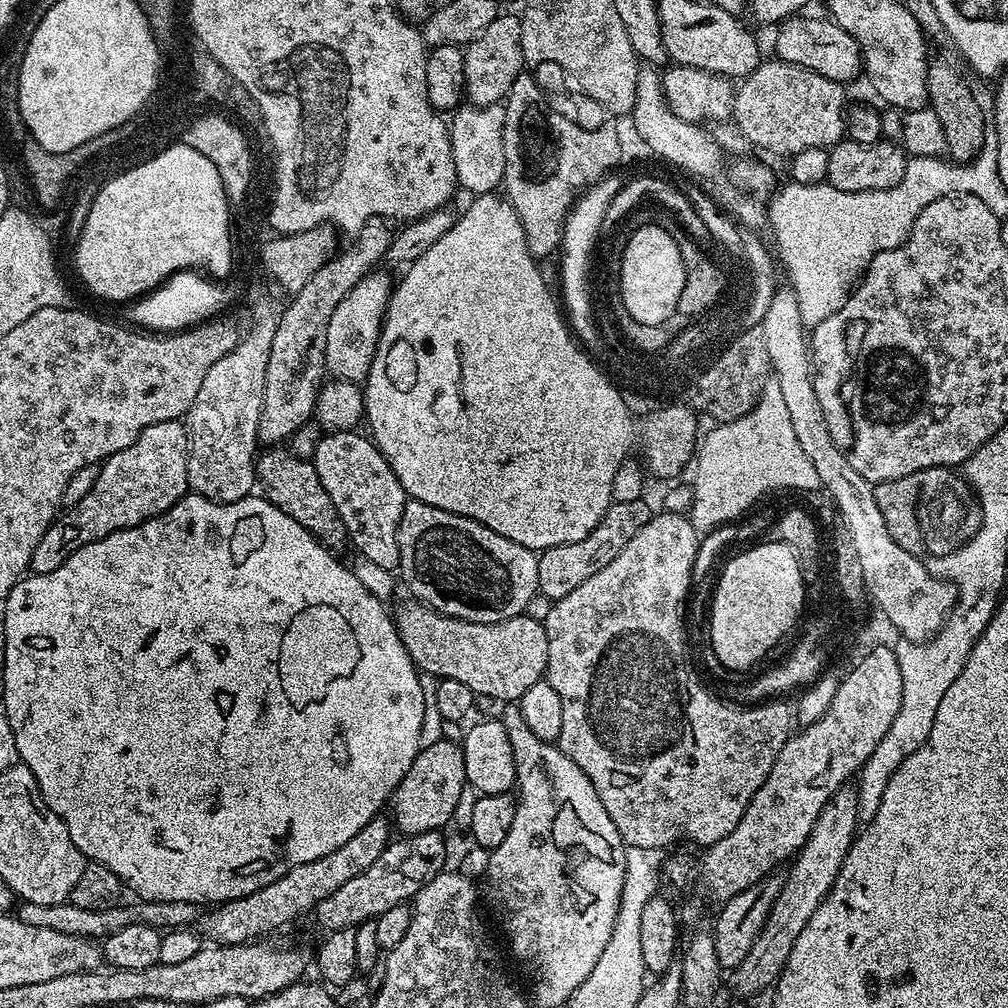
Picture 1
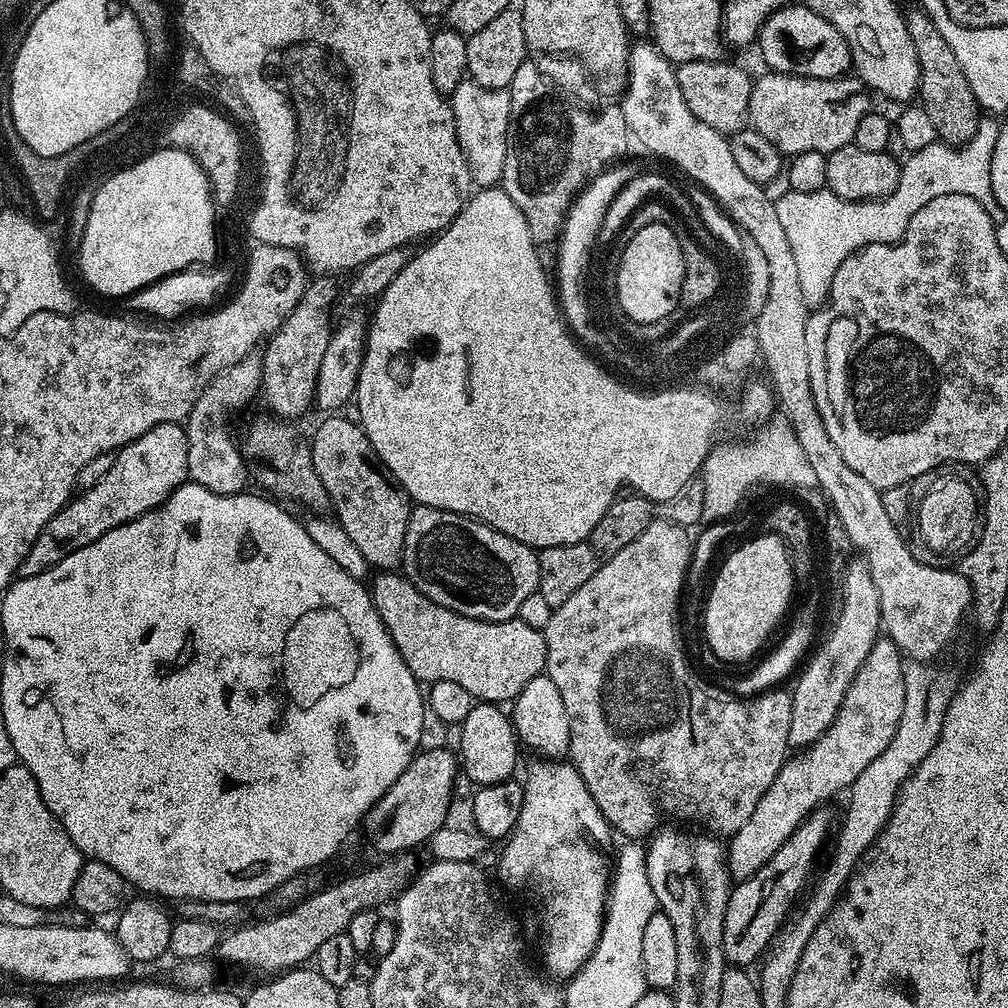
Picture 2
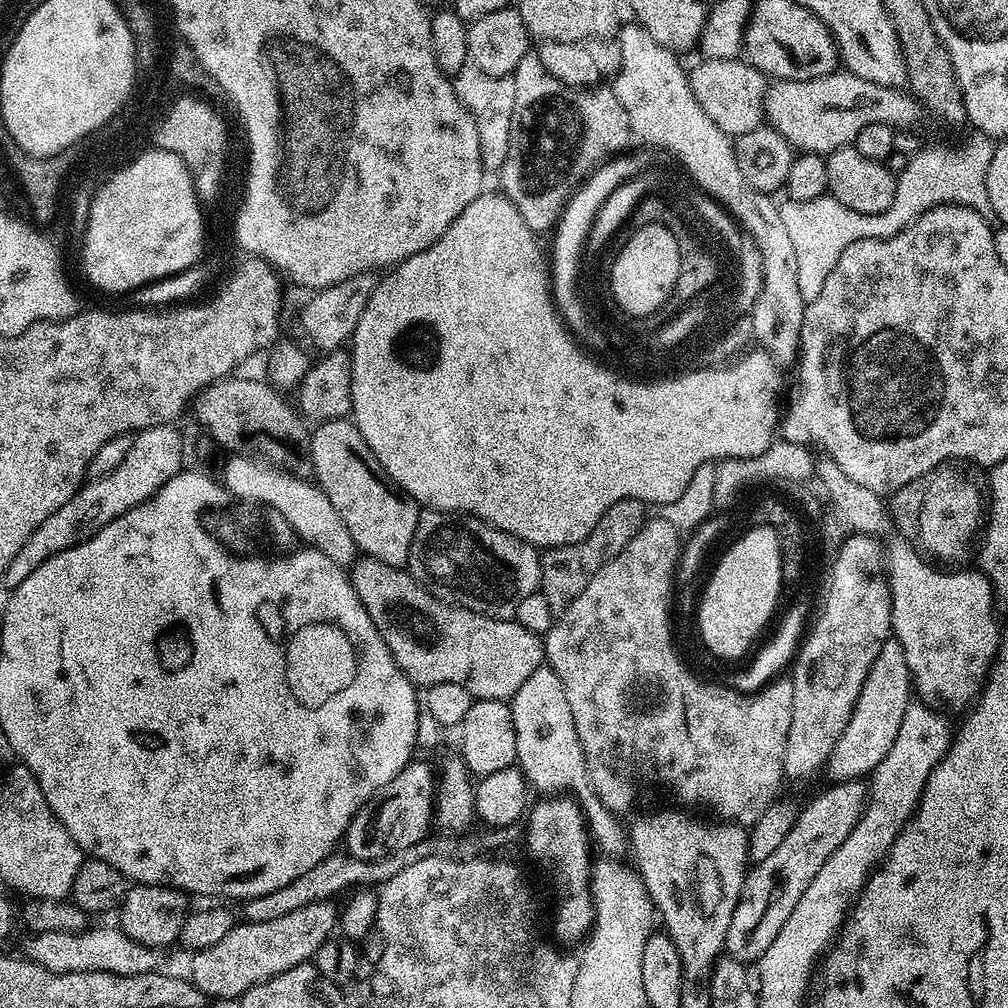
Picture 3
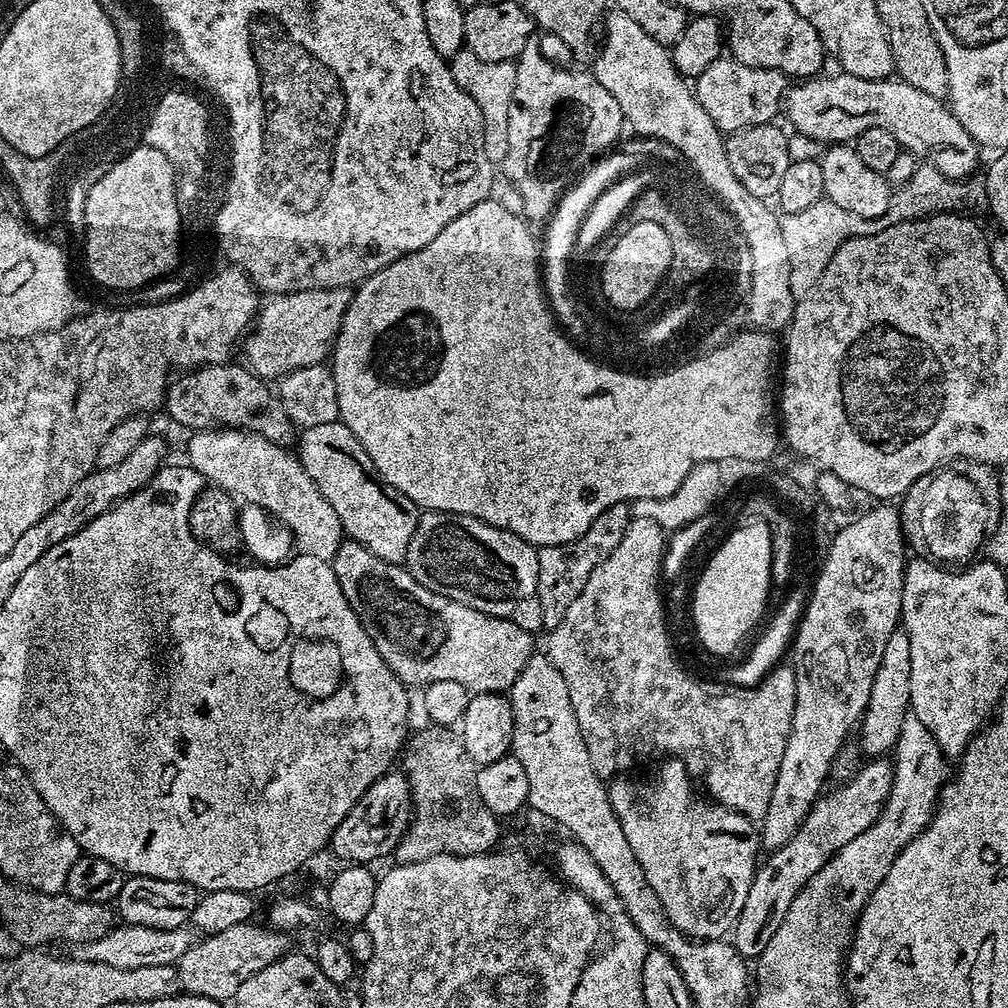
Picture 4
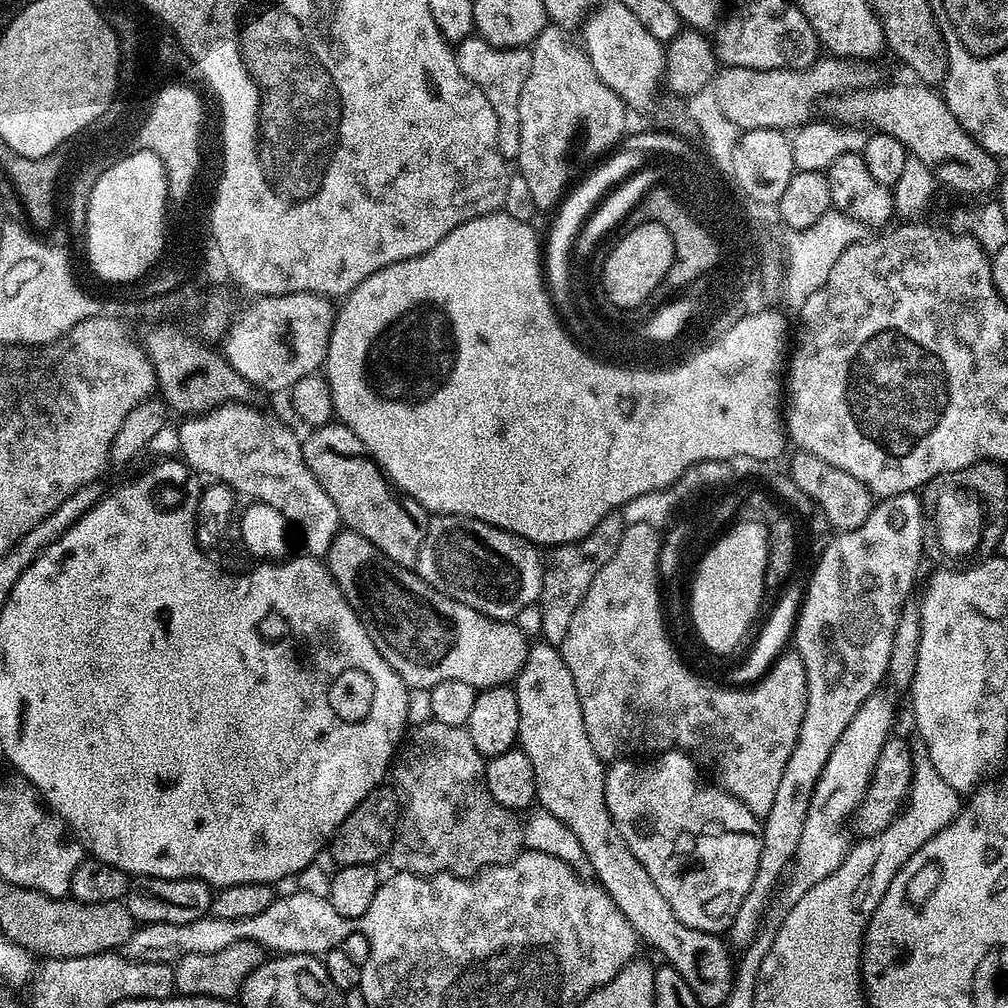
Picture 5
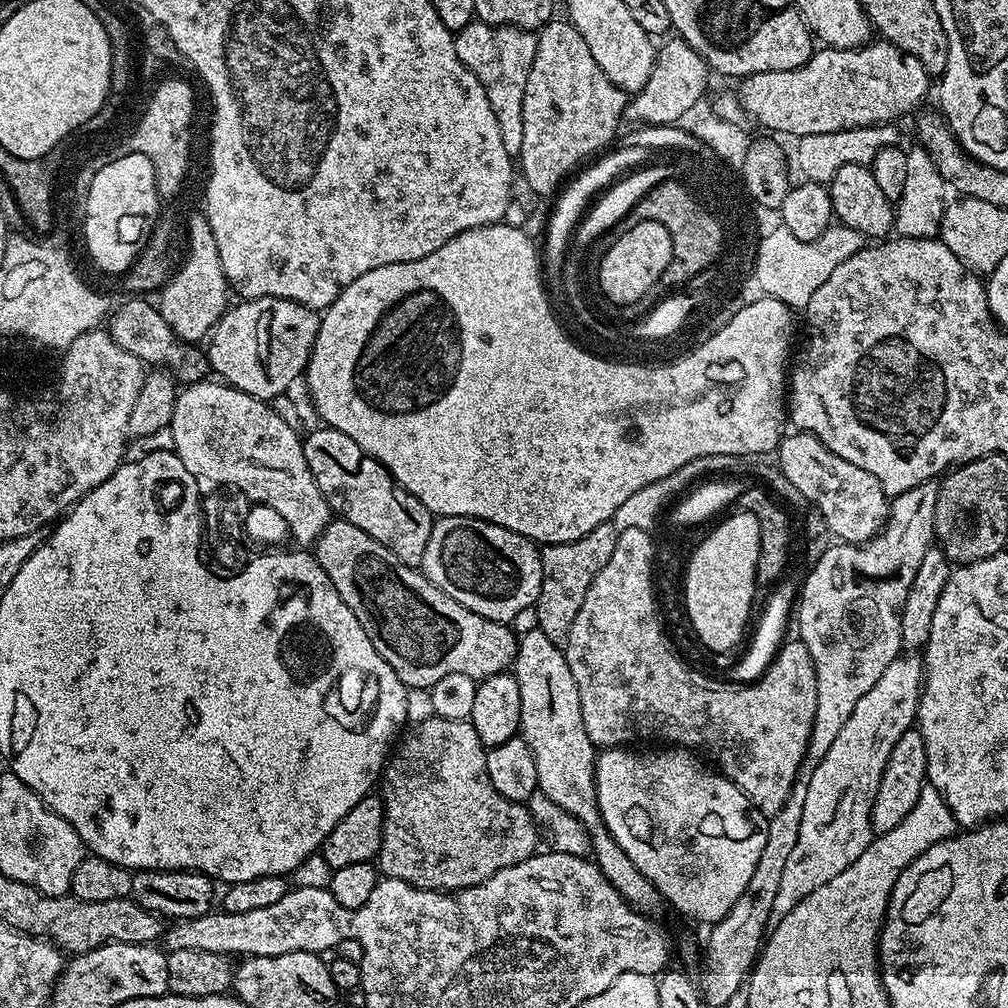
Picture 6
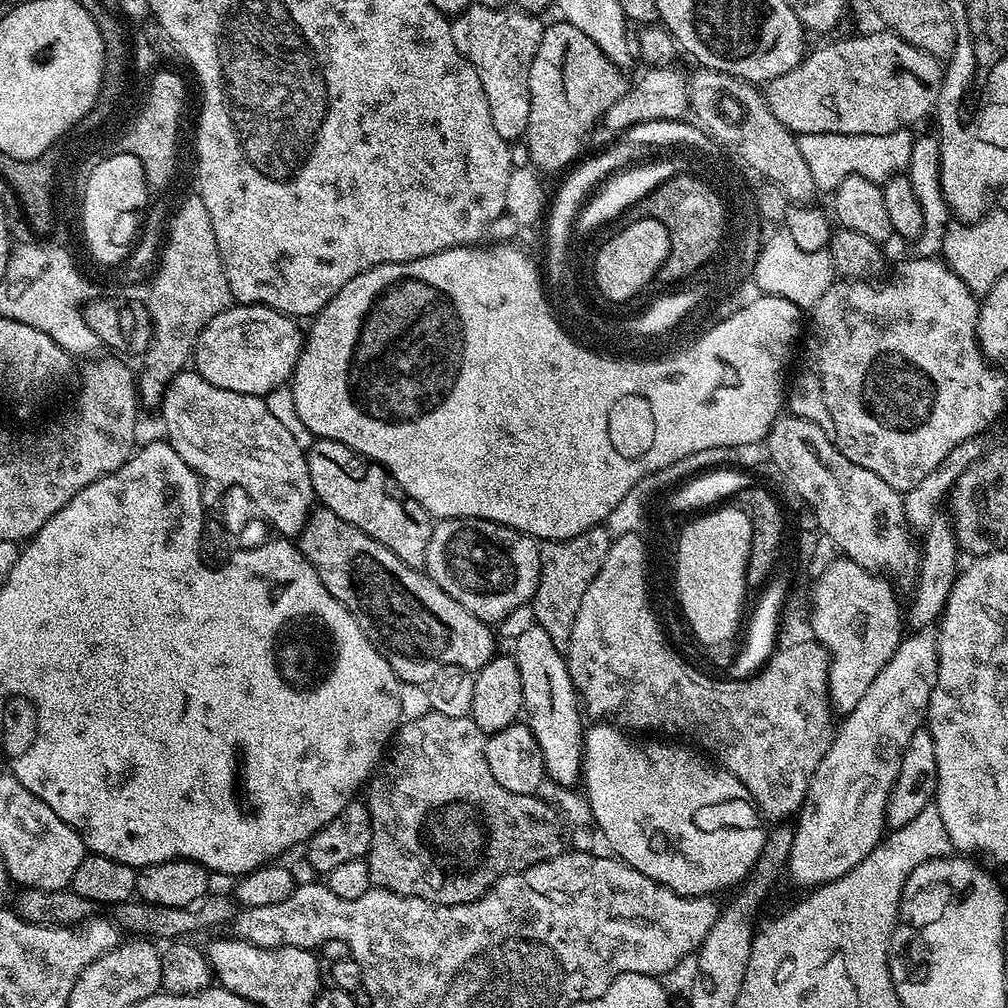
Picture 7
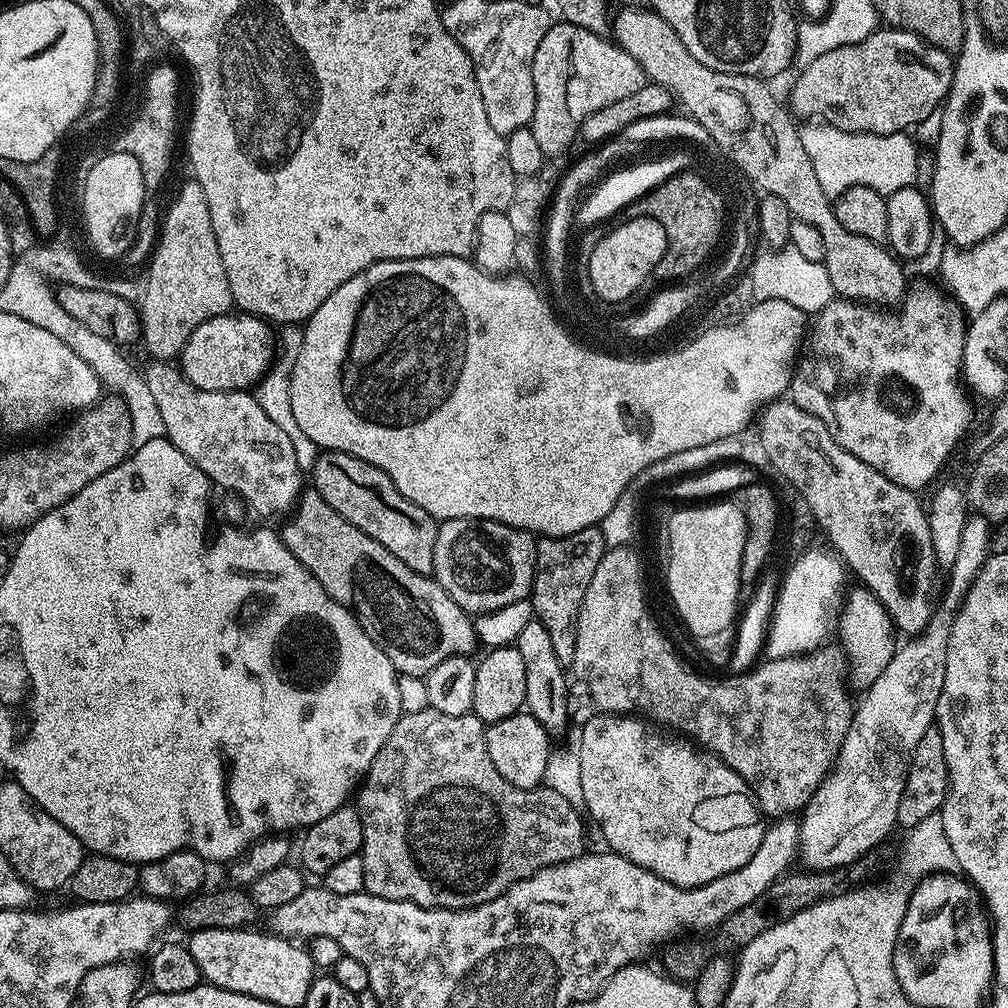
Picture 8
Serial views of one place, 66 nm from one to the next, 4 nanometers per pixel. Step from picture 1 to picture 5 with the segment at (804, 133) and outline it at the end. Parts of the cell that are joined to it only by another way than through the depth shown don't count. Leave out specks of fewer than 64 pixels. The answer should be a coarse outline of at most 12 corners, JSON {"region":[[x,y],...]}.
{"region":[[919,82],[858,88],[827,119],[898,138],[964,196],[995,193],[997,157]]}

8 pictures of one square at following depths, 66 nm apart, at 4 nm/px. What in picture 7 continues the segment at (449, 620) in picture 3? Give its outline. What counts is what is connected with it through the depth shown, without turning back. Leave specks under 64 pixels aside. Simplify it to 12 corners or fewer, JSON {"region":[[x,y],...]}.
{"region":[[313,507],[298,537],[396,679],[471,674],[498,636],[427,571]]}

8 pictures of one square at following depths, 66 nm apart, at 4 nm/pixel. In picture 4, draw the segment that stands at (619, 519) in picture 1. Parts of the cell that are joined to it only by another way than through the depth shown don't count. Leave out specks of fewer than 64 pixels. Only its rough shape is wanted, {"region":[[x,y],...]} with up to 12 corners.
{"region":[[606,509],[576,540],[538,551],[538,599],[563,620],[632,525]]}

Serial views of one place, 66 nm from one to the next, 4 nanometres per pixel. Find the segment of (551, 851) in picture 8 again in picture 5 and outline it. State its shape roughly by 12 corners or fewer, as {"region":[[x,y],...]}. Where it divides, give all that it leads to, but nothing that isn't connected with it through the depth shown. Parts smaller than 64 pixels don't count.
{"region":[[467,727],[411,729],[391,867],[477,876],[524,848]]}

